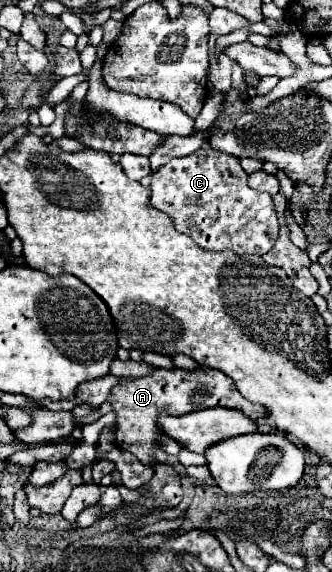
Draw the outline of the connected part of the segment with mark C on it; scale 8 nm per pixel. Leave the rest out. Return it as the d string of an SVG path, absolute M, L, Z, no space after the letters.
M198 149L186 157L174 157L158 171L152 173L150 185L150 203L158 211L166 213L176 231L190 235L206 251L226 251L266 255L272 249L272 243L278 239L278 215L268 193L258 193L246 185L246 171L240 167L240 161L228 153L216 149Z

